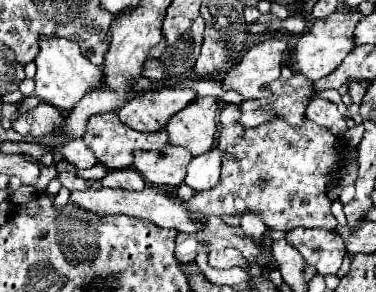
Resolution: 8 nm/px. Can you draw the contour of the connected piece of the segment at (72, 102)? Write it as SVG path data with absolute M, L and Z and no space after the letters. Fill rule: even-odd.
M44 38L44 42L40 42L40 54L36 58L36 66L38 72L34 76L36 82L34 94L60 110L72 110L84 94L104 84L102 70L94 66L88 58L84 58L84 54L80 54L76 42L66 38Z

